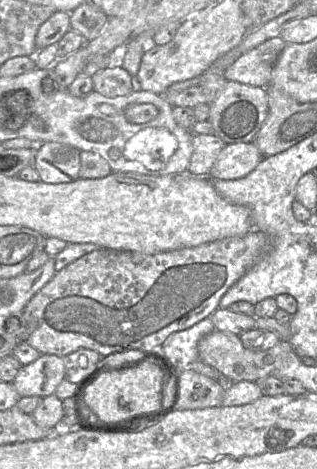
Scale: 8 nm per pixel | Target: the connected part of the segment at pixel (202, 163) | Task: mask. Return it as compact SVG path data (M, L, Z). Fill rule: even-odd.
M193 134L188 171L193 175L209 175L210 170L226 143L216 135Z

